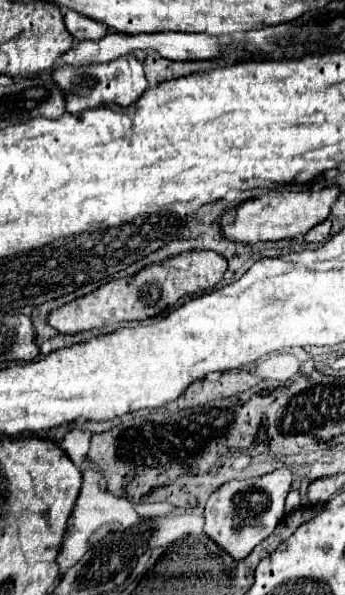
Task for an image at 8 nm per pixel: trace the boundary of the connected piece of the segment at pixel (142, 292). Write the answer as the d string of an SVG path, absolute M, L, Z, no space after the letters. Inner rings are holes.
M187 251L187 253L175 255L159 265L149 265L133 277L109 281L103 287L95 289L93 293L79 297L75 301L51 311L47 321L59 333L67 333L67 335L101 329L105 325L115 325L115 323L145 321L149 317L163 313L167 307L175 305L181 297L191 295L193 291L213 289L215 285L221 283L225 271L227 271L227 261L219 253Z

